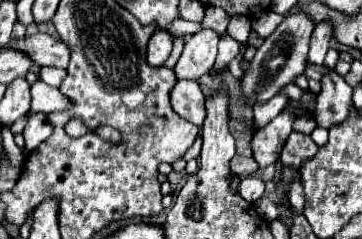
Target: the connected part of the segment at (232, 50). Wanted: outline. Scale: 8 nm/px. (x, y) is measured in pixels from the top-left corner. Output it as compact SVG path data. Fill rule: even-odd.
M224 34L218 43L218 58L216 58L216 64L214 64L214 72L224 72L224 70L228 70L230 60L232 60L238 52L240 52L240 44L238 44L234 38L230 38L228 34Z

